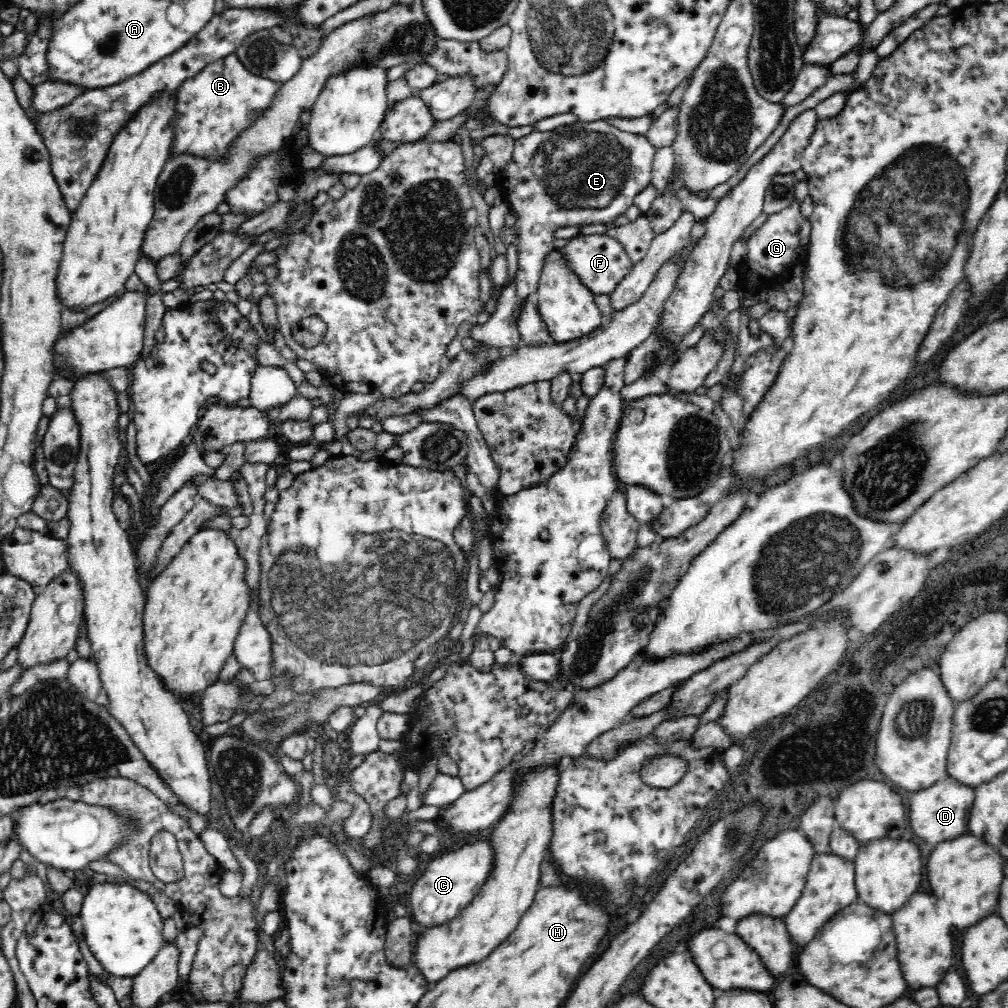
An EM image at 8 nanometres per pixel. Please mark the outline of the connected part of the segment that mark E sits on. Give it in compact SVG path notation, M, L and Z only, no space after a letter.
M606 120L584 122L558 127L551 131L533 130L526 136L514 140L512 159L500 172L495 173L495 186L510 209L516 211L518 236L518 269L514 276L516 289L516 308L512 312L512 321L517 324L526 299L529 299L538 288L538 278L546 252L550 252L554 242L554 232L558 228L570 225L614 223L620 214L624 214L633 205L634 196L650 184L652 162L657 148L646 140L646 135L622 131Z

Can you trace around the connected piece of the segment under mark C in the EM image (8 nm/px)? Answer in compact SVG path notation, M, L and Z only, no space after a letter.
M478 840L455 852L438 857L428 864L426 871L416 881L410 891L410 903L417 928L430 928L431 925L444 924L452 920L478 895L485 882L494 872L494 862L498 853L494 849L494 840Z

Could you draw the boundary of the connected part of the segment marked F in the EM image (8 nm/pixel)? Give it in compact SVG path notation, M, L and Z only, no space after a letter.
M606 233L578 234L569 239L561 248L561 252L565 252L571 268L577 272L577 275L594 294L610 294L624 276L630 272L632 266L626 251Z

